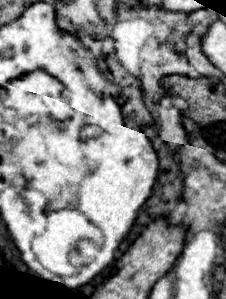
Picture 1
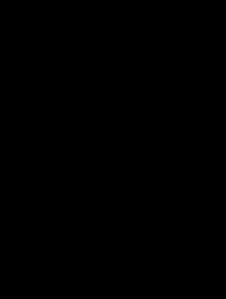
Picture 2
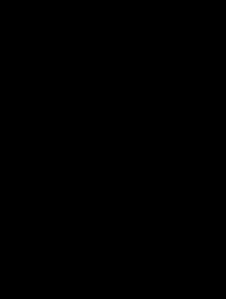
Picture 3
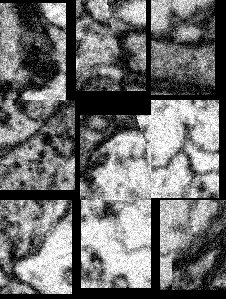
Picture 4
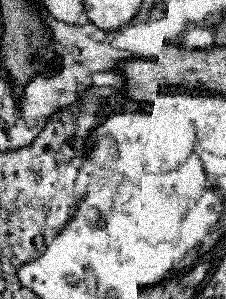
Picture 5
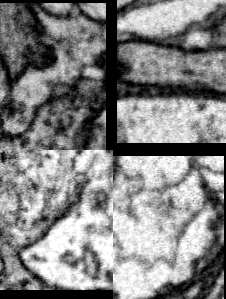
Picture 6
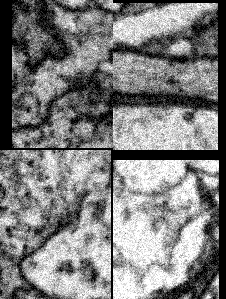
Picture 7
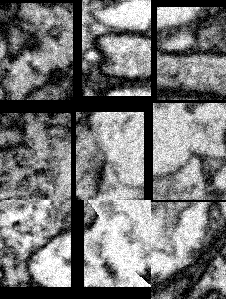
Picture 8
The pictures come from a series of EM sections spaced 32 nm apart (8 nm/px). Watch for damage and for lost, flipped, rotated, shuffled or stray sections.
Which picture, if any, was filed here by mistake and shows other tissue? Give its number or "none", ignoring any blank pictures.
none

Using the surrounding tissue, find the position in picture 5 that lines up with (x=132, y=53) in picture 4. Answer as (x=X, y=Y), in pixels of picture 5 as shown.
(x=137, y=82)

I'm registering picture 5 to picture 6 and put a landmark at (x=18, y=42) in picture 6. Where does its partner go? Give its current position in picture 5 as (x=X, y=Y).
(x=24, y=48)

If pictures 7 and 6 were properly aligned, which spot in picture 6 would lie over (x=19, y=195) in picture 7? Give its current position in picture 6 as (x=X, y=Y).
(x=21, y=185)

